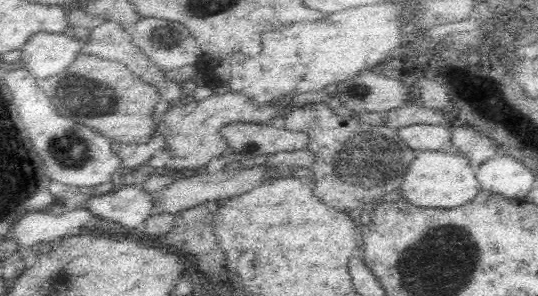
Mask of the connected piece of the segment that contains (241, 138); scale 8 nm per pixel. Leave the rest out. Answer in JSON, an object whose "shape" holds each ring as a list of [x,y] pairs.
{"shape":[[[230,123],[220,129],[220,135],[223,136],[227,147],[233,151],[219,157],[219,161],[225,161],[225,165],[233,161],[244,162],[267,153],[299,151],[309,145],[307,133],[267,127],[267,123]]]}

